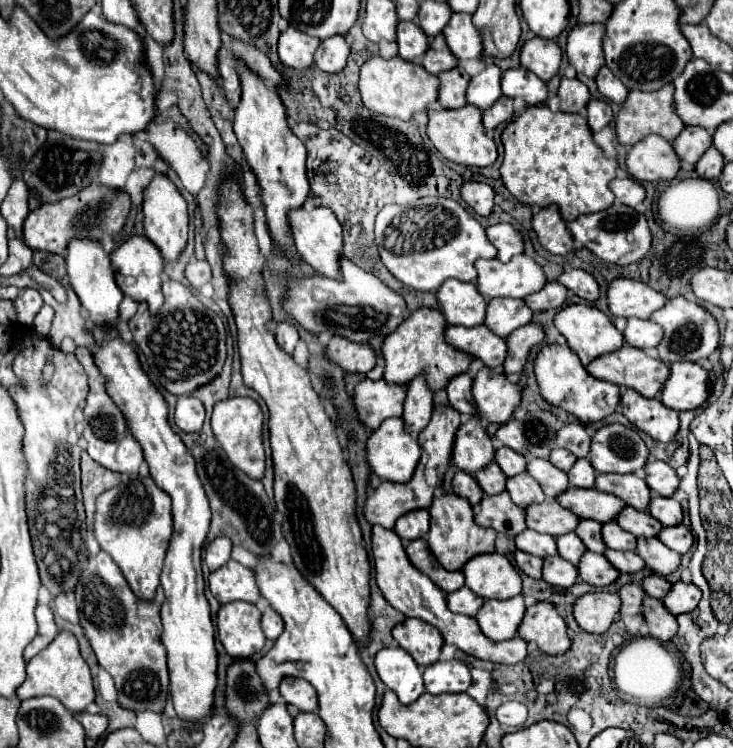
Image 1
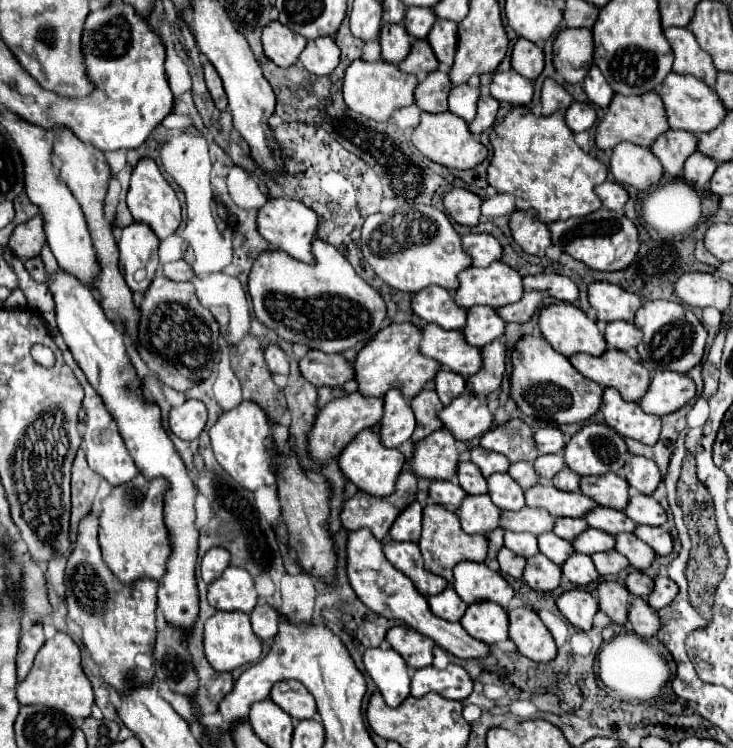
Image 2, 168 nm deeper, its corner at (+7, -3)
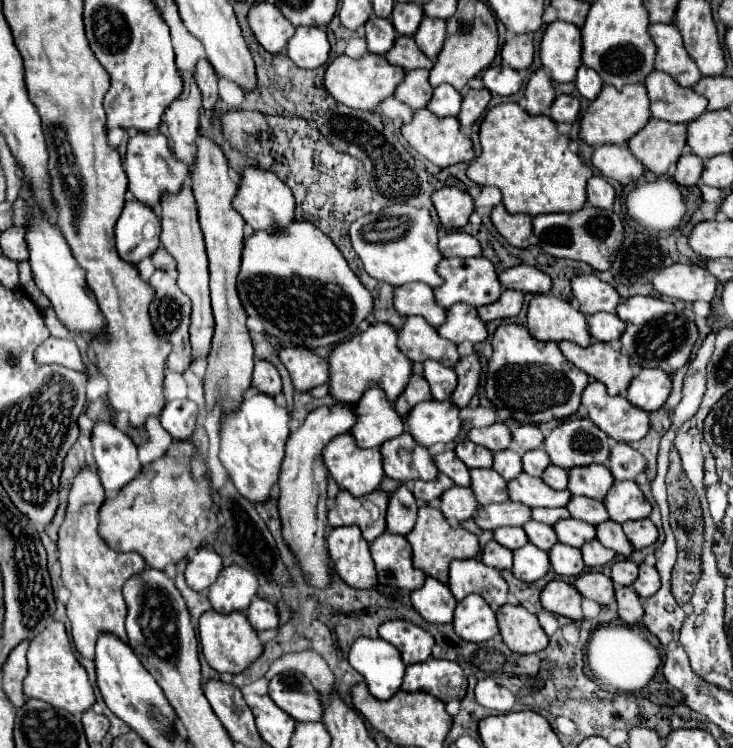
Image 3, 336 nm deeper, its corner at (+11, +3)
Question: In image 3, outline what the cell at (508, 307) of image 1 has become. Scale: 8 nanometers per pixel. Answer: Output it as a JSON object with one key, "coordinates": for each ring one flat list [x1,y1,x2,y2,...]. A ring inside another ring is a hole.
{"coordinates":[[454,304,446,310,446,322,438,326,438,334,454,344,464,340,478,344,488,336,486,324,480,320,476,308,468,308,466,304]]}

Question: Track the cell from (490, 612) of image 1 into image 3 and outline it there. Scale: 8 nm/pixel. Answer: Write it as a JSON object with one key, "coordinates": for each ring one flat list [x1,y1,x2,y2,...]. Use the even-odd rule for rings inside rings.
{"coordinates":[[470,594,456,604,454,632,466,642,486,642,498,634,498,622,482,596]]}

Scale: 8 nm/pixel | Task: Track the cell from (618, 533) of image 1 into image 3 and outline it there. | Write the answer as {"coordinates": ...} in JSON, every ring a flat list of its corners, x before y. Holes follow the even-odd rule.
{"coordinates":[[566,518,566,520,556,522,554,532,558,536,558,542,568,544,568,546,576,546,576,548,580,548,582,544,596,538,594,526,590,526,588,522,582,522,582,520,574,520,574,518]]}

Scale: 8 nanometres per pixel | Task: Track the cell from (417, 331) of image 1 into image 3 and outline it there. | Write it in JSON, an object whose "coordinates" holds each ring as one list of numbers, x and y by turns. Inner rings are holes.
{"coordinates":[[374,324,366,332,356,334,354,338,340,342,328,356,328,372,330,396,344,404,354,404,370,386,378,386,386,392,390,402,396,402,404,384,408,384,408,376,412,376,412,362,406,356,400,356,396,348,396,328,390,324]]}

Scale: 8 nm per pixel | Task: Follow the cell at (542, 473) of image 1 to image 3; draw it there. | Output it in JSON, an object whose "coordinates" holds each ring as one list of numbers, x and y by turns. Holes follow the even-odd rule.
{"coordinates":[[500,450,494,454,494,464,492,468,504,478,512,480,522,472,522,456,516,450]]}

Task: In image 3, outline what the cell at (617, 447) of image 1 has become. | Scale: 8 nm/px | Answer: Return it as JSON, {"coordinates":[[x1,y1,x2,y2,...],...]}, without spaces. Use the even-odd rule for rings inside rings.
{"coordinates":[[572,418,556,426,544,438,544,450,554,466,570,470,574,466,604,464,608,460,608,436,588,418]]}

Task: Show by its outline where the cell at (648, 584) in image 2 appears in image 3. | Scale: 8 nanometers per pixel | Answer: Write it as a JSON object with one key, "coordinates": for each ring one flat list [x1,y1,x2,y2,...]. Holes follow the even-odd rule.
{"coordinates":[[618,560,612,566,612,574,614,574,614,584,624,584,630,586,632,580,636,578,638,566,632,560]]}

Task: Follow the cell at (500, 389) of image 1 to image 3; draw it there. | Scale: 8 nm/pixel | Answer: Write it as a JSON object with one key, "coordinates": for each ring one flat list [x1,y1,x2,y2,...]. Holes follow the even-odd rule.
{"coordinates":[[420,402,404,418,408,434,416,444,430,448,434,444,448,444,460,432,458,408,446,402]]}

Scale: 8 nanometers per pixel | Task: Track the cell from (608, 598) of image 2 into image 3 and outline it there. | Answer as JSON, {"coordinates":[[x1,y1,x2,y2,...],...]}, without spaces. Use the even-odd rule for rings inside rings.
{"coordinates":[[584,572,576,578,574,588,584,596,602,606,608,606,614,600,614,586,610,576,602,572]]}

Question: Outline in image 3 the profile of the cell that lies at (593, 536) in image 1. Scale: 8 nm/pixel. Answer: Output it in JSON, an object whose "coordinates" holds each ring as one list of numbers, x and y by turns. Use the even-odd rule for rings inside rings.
{"coordinates":[[532,508,532,520,554,526,556,520,568,518,568,510,566,508]]}

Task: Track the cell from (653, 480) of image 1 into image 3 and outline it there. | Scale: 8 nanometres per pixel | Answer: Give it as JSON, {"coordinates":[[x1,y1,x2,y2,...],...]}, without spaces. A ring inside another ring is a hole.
{"coordinates":[[620,442,610,448,608,468,610,468,614,480,634,480,646,468,646,460,644,460,644,456,640,456,640,452,636,452,628,444]]}

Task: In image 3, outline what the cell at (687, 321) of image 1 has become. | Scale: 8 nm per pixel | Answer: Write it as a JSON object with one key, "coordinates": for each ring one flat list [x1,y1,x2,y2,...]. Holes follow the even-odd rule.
{"coordinates":[[632,296,618,304,616,314,626,324,626,330,620,336,622,354,630,356,634,364,644,368,660,368,672,374,688,362,692,346,698,340,698,330,696,324,688,320,686,314,672,302,660,300,656,296]]}

